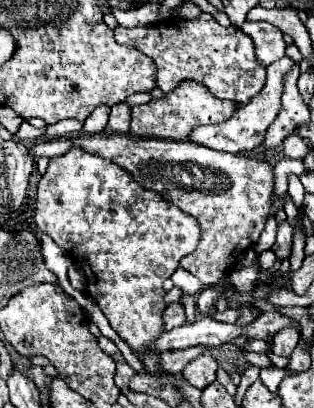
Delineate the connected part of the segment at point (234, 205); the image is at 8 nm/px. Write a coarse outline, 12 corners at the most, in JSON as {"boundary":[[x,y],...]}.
{"boundary":[[57,138],[199,222],[179,266],[215,286],[259,240],[273,168],[193,142]]}

